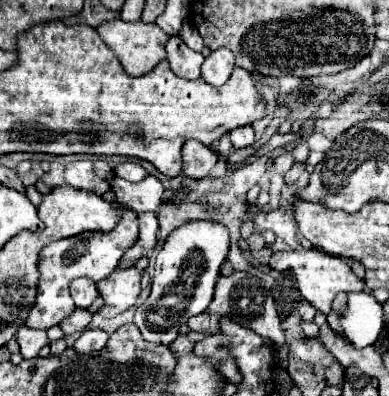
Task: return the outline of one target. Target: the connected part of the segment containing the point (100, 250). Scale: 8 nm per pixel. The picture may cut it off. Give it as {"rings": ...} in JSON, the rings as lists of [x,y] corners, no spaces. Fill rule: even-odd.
{"rings":[[[122,209],[120,223],[114,227],[114,231],[106,233],[80,233],[56,243],[46,245],[40,251],[40,283],[38,283],[38,297],[36,303],[26,319],[28,327],[34,329],[48,329],[58,325],[64,317],[68,317],[74,311],[74,303],[66,303],[66,289],[68,283],[76,277],[88,277],[92,281],[100,281],[108,277],[120,263],[122,255],[138,241],[138,215],[130,209]]]}

